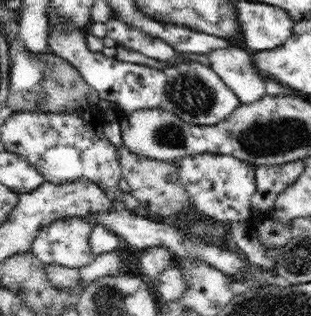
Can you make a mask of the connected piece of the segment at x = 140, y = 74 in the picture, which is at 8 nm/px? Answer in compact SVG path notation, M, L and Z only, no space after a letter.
M48 23L47 43L52 53L74 65L82 78L98 91L101 100L114 102L122 113L160 108L178 115L184 122L210 126L226 120L241 105L236 93L210 66L187 61L164 69L124 62L92 52L87 45L87 31L72 26L54 26Z

